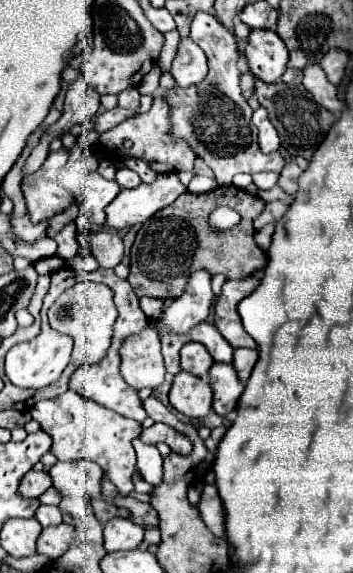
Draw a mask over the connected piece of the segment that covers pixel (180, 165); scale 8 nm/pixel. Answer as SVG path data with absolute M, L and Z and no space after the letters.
M154 97L154 105L144 115L134 115L120 125L108 129L100 135L100 147L106 147L112 155L136 155L148 163L154 163L152 169L156 173L170 173L170 171L190 171L194 167L194 151L186 143L186 139L176 139L170 133L170 107L164 97Z

